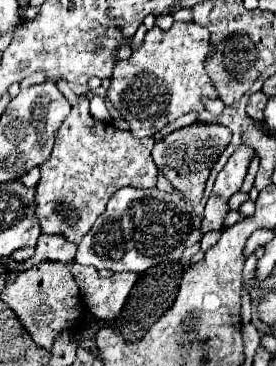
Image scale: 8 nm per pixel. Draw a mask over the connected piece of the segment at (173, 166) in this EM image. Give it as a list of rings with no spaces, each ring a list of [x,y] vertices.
[[[195,122],[187,128],[179,128],[179,130],[171,132],[169,136],[165,136],[163,140],[159,140],[153,148],[153,162],[177,190],[181,190],[191,202],[199,202],[203,198],[203,188],[209,178],[209,172],[211,172],[215,160],[219,158],[219,154],[229,144],[229,140],[231,140],[229,128],[217,126],[217,124],[213,126],[213,124]]]

